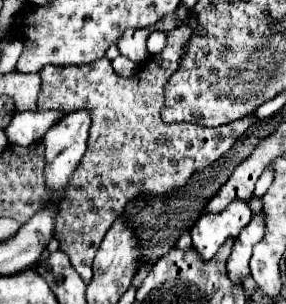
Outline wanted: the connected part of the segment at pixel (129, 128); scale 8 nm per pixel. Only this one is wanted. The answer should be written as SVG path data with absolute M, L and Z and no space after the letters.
M188 27L168 31L166 47L126 79L112 69L106 57L90 65L46 67L40 71L42 89L38 109L58 109L66 113L86 109L92 117L88 149L70 179L54 231L54 237L60 241L60 249L70 257L84 283L90 283L92 279L92 259L102 237L130 199L140 193L160 195L186 185L194 171L202 171L222 157L254 123L252 115L216 129L194 123L164 125L160 121L160 109L164 107L162 87L174 69L178 69L178 59L190 33L192 31Z

